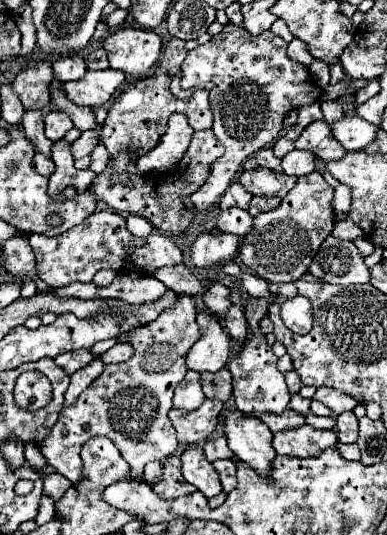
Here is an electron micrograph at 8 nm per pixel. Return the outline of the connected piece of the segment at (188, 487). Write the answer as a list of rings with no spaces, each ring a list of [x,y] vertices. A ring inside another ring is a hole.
[[[170,456],[170,460],[164,460],[164,476],[158,484],[152,484],[152,488],[166,496],[168,500],[174,500],[178,496],[184,496],[184,494],[192,494],[196,492],[196,488],[184,480],[182,476],[182,464],[180,464],[180,458],[178,456]]]

